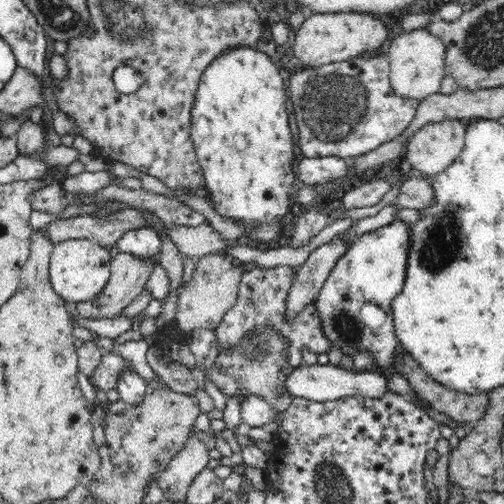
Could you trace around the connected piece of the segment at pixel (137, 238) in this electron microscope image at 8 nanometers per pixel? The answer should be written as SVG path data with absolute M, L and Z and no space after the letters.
M142 228L119 238L115 251L132 254L152 266L158 266L162 254L162 240L151 228Z

